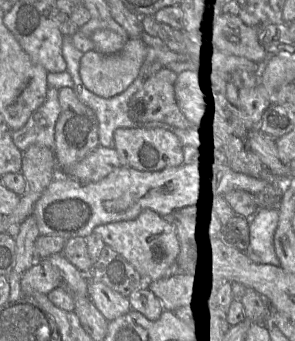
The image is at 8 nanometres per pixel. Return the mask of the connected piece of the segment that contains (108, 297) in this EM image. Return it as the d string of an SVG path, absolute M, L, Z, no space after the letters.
M90 278L88 282L88 297L108 321L132 310L127 297Z

